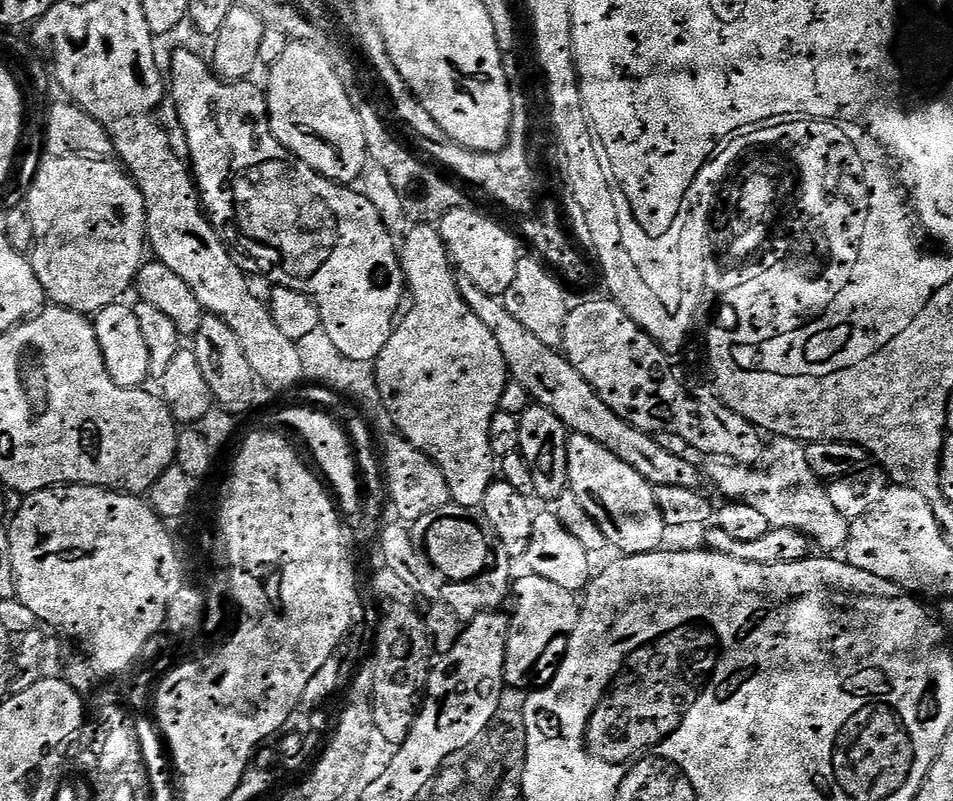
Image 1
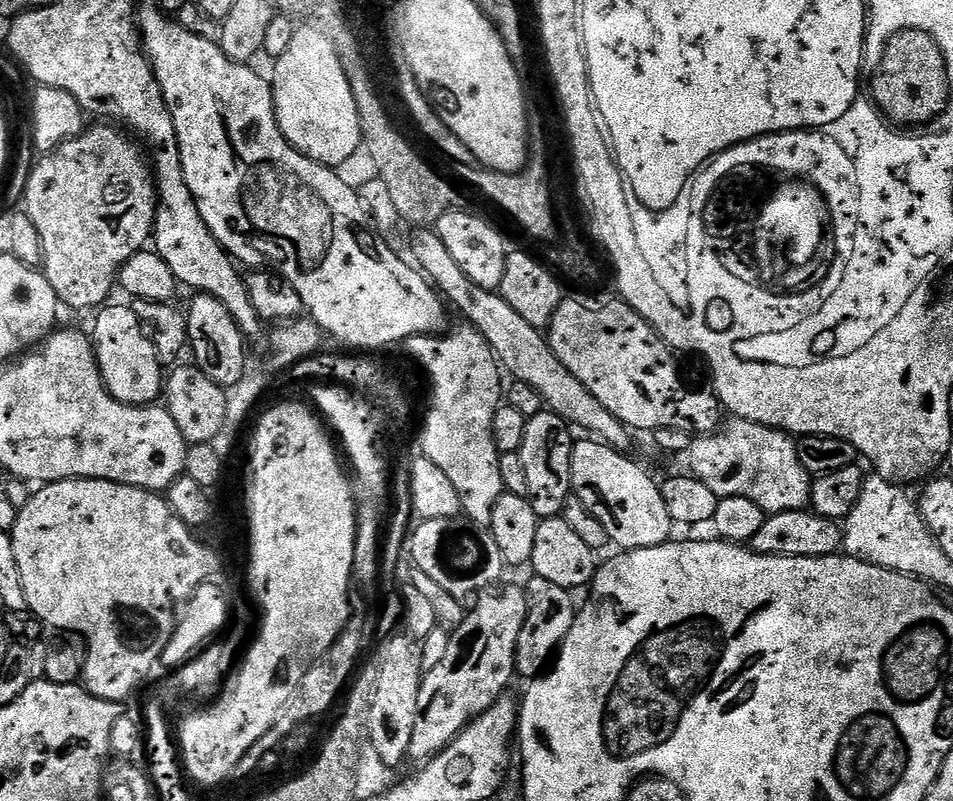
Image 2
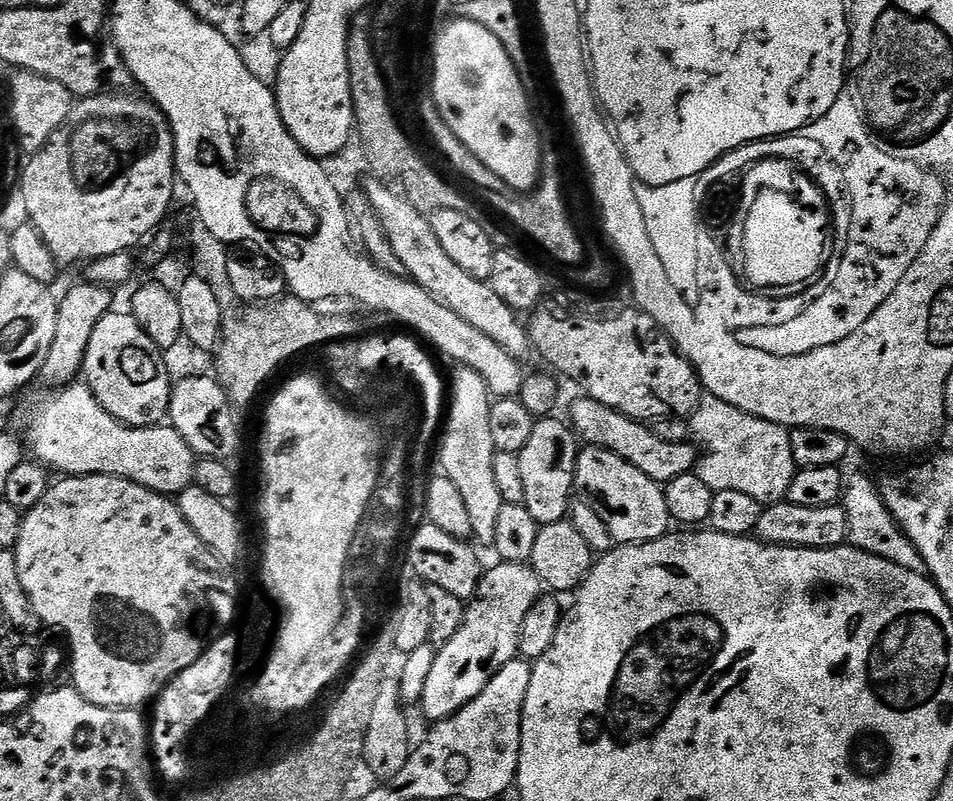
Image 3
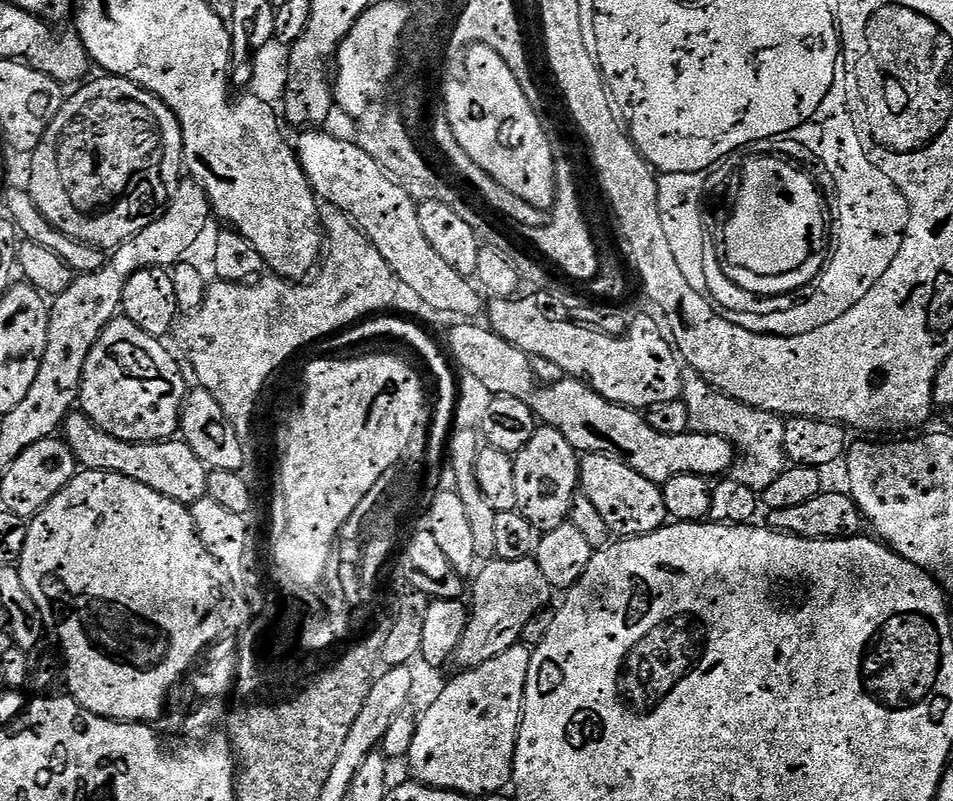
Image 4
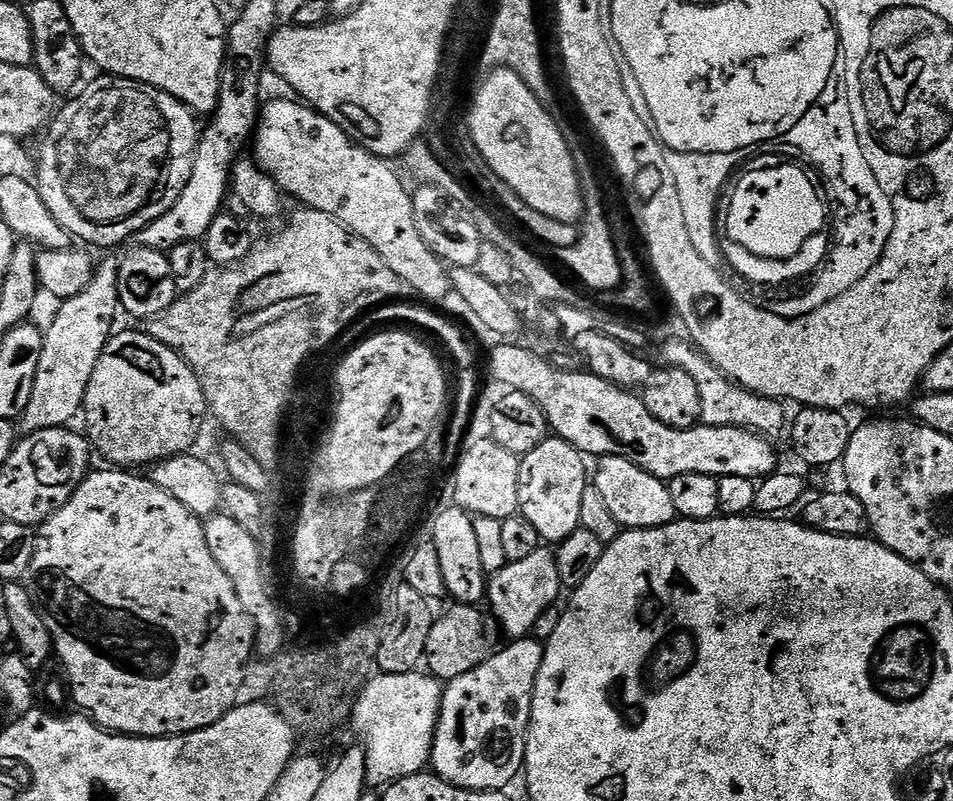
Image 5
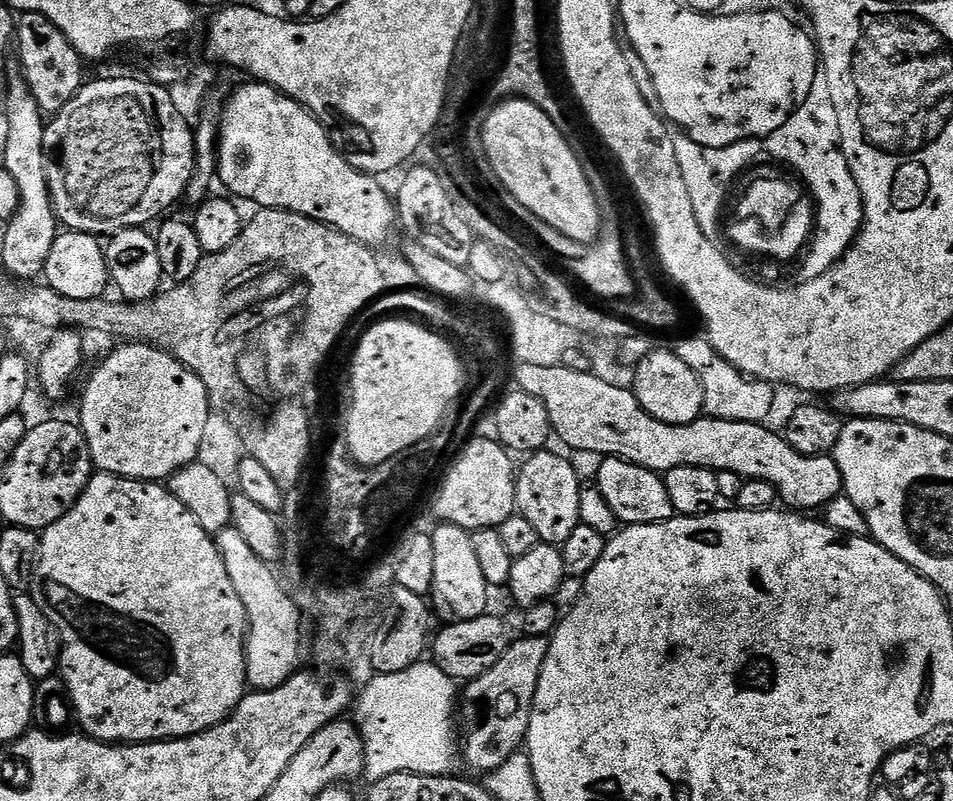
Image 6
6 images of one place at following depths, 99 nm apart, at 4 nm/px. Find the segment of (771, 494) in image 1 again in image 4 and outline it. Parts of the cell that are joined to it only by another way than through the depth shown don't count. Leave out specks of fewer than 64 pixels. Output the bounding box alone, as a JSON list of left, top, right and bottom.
[682,371,789,494]

